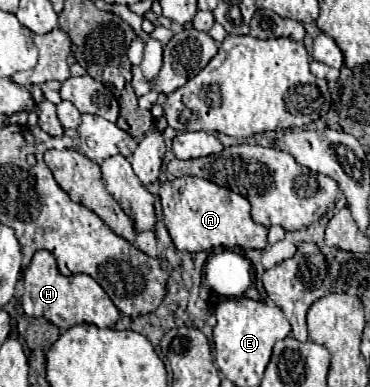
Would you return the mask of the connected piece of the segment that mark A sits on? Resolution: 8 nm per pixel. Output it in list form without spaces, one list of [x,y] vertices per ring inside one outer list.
[[[183,176],[161,184],[159,198],[163,206],[163,222],[177,250],[201,252],[217,246],[263,250],[267,246],[267,228],[251,220],[249,202],[229,188],[217,186],[205,178]]]

